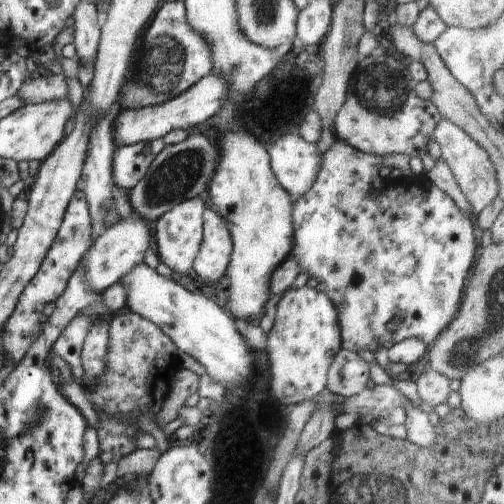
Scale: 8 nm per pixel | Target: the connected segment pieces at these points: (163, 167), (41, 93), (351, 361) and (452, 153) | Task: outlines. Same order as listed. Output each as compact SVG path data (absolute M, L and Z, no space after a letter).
M198 132L188 135L188 138L178 144L168 145L152 160L150 168L136 186L126 192L133 212L142 216L146 222L156 222L180 202L199 196L210 186L210 180L218 166L218 158L218 145Z
M35 74L30 82L24 82L16 92L18 98L27 104L40 104L52 100L64 100L68 96L68 82L64 74L48 77Z
M340 349L330 365L326 389L342 398L353 397L366 389L370 365L357 352Z
M442 118L440 122L437 122L432 136L440 146L442 151L441 158L446 161L450 170L452 170L452 174L462 194L466 196L466 200L470 203L475 218L486 205L490 204L490 202L498 196L496 168L494 168L492 160L490 160L490 156L488 156L486 150L477 142L474 142L464 130L444 118Z

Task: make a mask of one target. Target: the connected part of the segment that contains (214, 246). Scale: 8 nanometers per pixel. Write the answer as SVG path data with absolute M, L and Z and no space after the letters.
M204 209L204 228L200 250L194 258L192 271L196 277L216 282L226 274L231 260L232 239L226 221L212 209Z

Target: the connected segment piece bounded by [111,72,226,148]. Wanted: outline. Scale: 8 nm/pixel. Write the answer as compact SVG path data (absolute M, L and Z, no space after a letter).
M214 73L203 76L194 86L182 94L160 103L160 106L147 106L139 109L123 109L116 115L112 125L112 138L116 148L133 145L139 142L152 142L166 136L171 130L188 130L212 118L220 108L226 97L226 84Z

